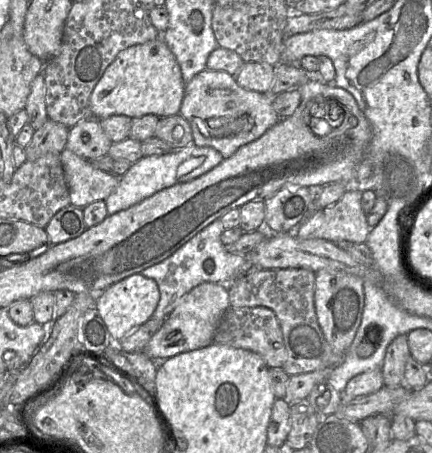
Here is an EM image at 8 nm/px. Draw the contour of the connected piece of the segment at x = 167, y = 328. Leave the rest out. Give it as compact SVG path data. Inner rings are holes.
M204 282L185 294L142 350L151 359L168 359L183 352L209 346L221 317L230 307L227 284Z

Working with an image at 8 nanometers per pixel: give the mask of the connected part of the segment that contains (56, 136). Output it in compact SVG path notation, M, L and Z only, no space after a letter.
M48 119L41 128L34 131L30 143L24 148L27 161L35 161L48 153L61 154L66 148L68 134L68 127L59 122Z

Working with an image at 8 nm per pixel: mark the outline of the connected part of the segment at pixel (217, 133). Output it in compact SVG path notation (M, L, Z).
M205 69L185 85L179 114L190 124L196 146L212 147L227 159L280 121L272 106L273 97L239 86L235 76L225 71Z

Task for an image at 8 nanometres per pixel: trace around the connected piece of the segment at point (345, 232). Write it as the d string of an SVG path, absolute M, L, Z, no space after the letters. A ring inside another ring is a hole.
M349 188L333 205L316 212L307 212L299 223L297 236L301 239L320 238L333 243L346 240L365 243L370 228L361 207L362 191Z

